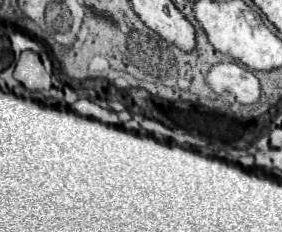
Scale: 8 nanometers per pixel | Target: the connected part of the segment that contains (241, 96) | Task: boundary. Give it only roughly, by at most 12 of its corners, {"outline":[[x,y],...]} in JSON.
{"outline":[[233,62],[213,66],[207,84],[229,104],[261,98],[257,76]]}

